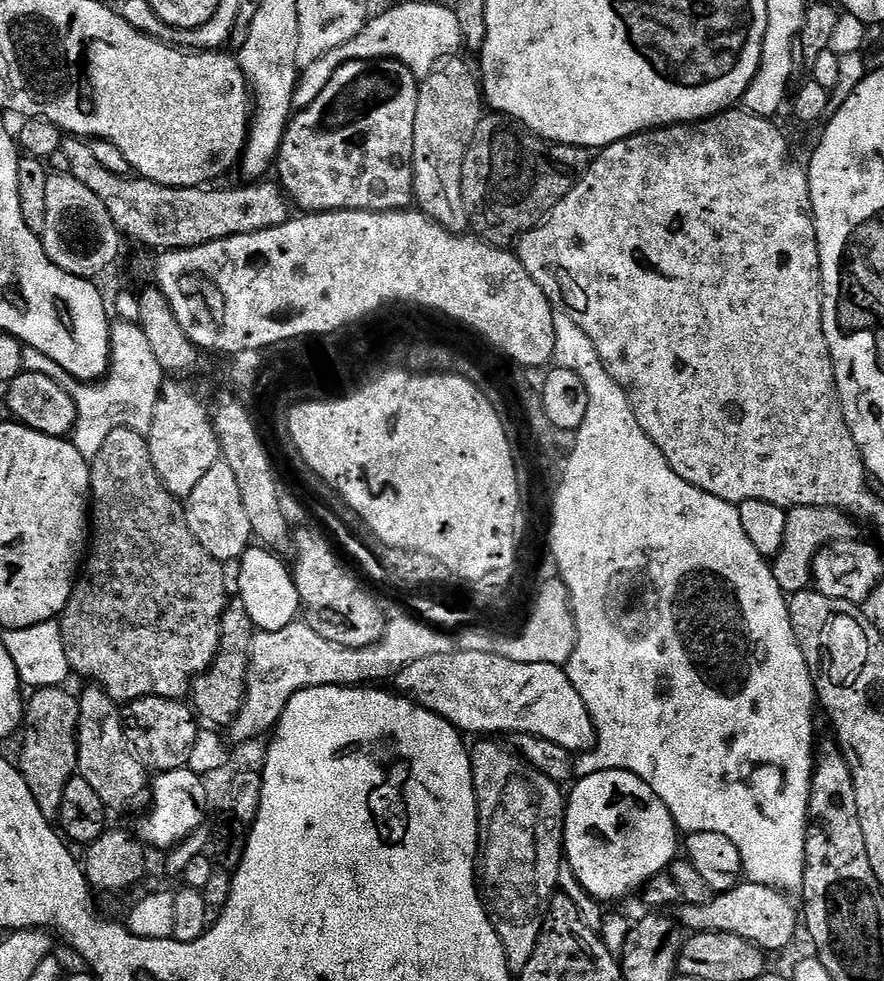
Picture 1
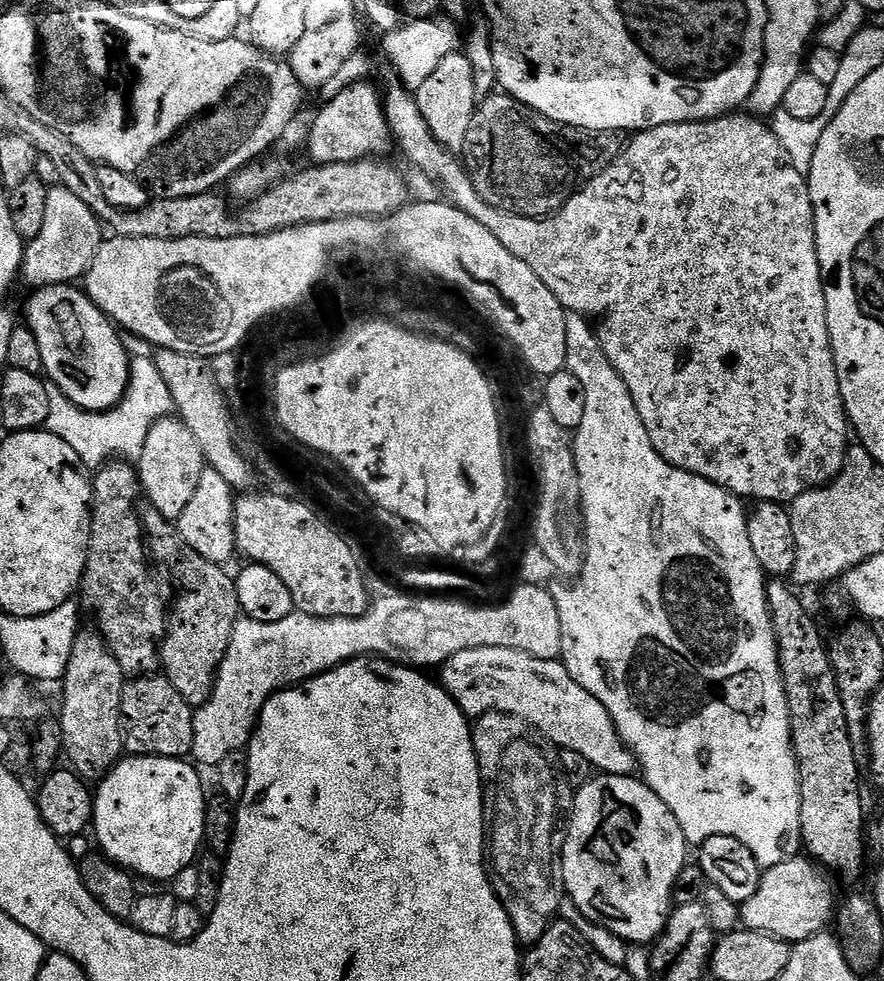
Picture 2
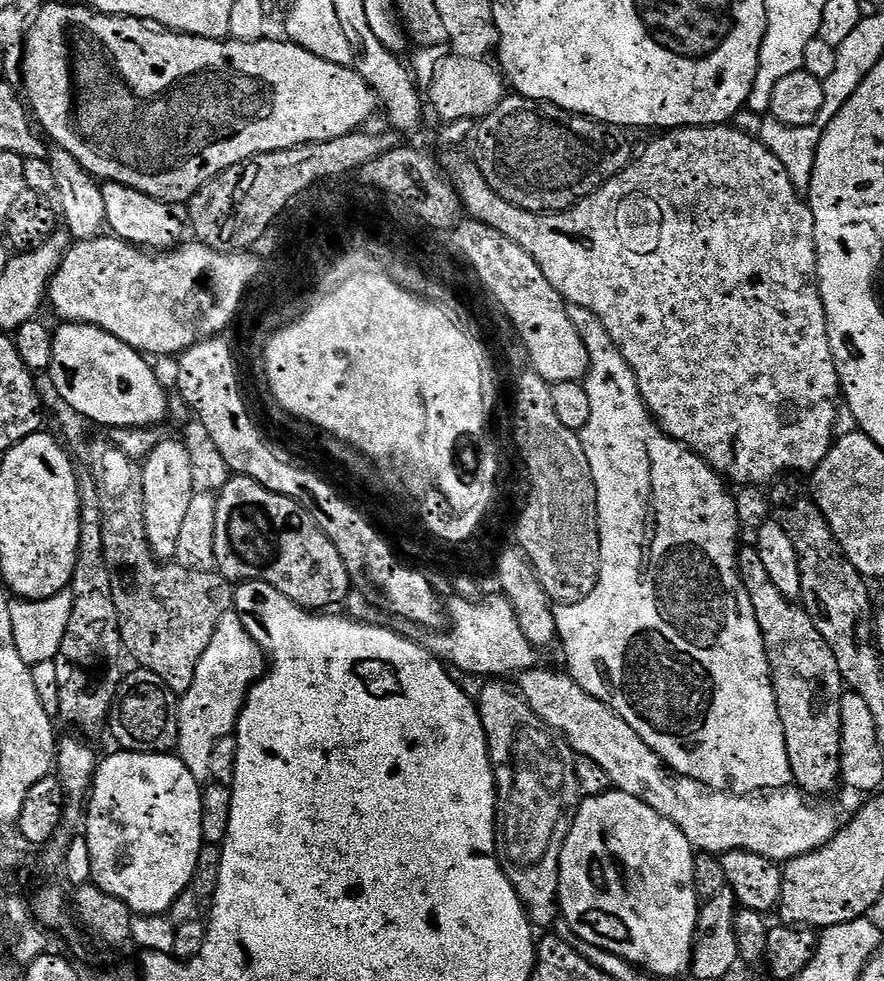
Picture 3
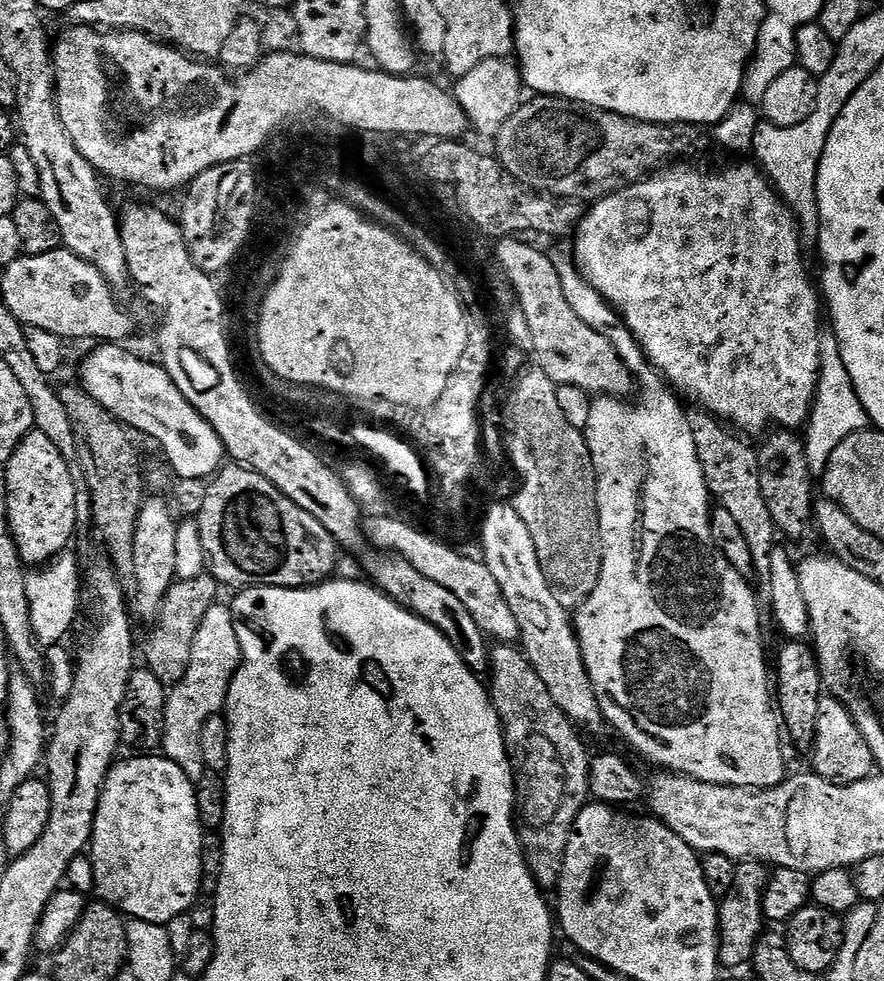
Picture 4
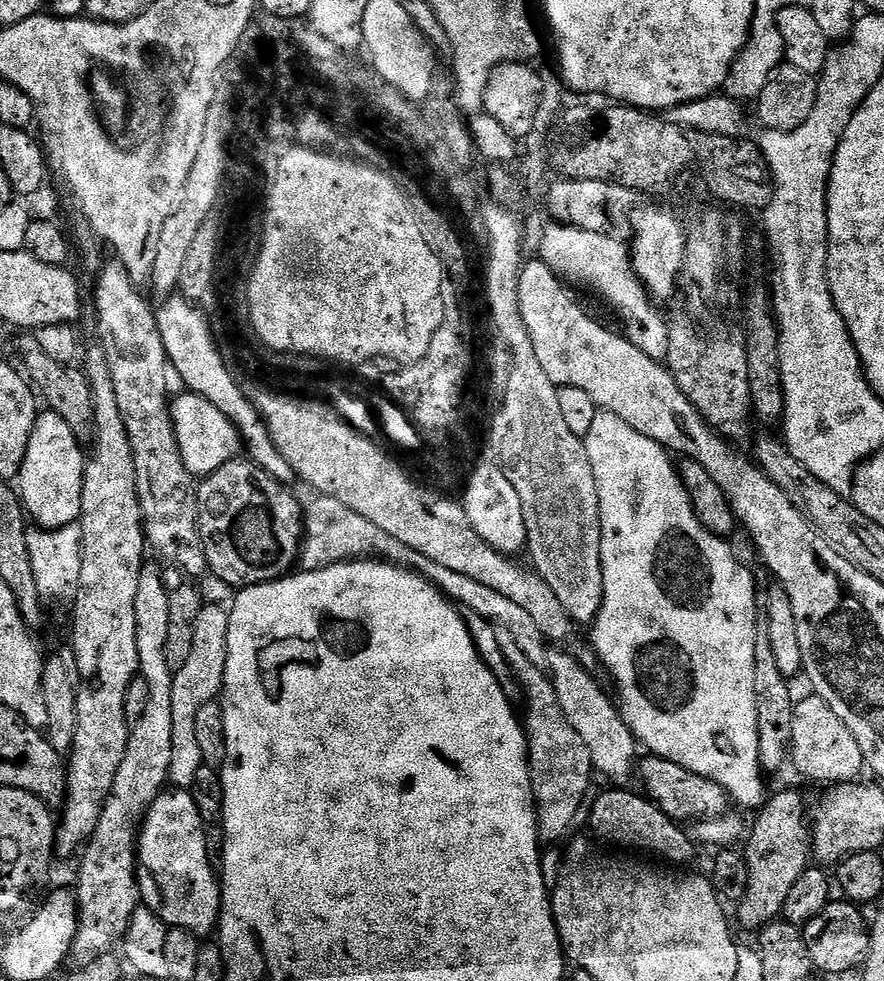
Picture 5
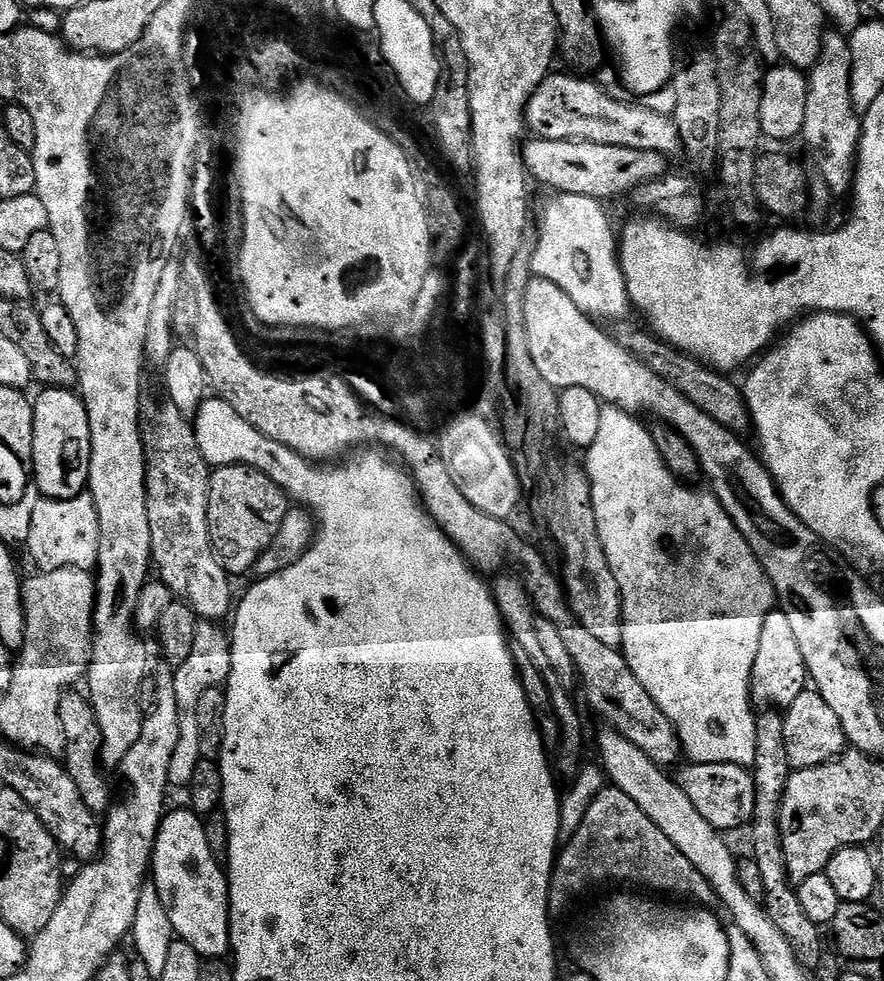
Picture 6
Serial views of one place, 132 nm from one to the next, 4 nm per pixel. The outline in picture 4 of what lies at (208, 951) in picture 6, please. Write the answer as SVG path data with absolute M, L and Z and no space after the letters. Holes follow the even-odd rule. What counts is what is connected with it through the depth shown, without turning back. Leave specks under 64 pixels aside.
M136 754L133 760L117 759L109 770L108 776L104 780L104 788L100 792L100 801L96 817L92 823L92 884L96 887L96 892L101 901L112 905L117 912L133 920L142 922L154 922L155 924L168 925L170 921L179 916L187 916L193 911L196 899L200 896L200 883L206 880L206 873L202 866L202 838L205 829L200 825L200 815L198 814L198 798L196 797L196 785L193 780L186 778L182 774L182 766L178 766L173 760L169 760L163 754Z

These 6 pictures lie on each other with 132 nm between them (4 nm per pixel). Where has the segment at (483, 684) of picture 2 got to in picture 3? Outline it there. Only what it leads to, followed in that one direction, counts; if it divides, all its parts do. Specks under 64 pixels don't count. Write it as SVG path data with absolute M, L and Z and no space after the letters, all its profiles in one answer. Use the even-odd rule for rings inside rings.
M537 666L519 673L518 690L526 698L534 714L538 714L538 718L542 718L555 732L559 732L577 756L585 756L591 758L593 762L598 762L598 766L602 766L602 770L610 774L613 789L646 802L646 806L658 810L662 818L670 818L670 822L674 822L674 826L678 826L678 830L686 834L686 838L697 853L723 854L734 850L746 850L764 856L767 860L787 862L807 852L813 852L816 848L821 848L823 844L836 837L838 819L836 820L835 810L820 808L816 805L819 803L813 802L795 786L773 788L771 791L761 791L759 794L748 794L752 796L735 796L732 793L735 791L721 790L719 787L703 784L694 778L686 778L678 774L663 758L654 754L654 750L646 746L642 738L638 738L638 734L634 734L634 726L630 726L626 718L619 716L613 708L606 706L598 698L586 694L586 690L582 690L582 686L578 686L576 680L563 671L560 672L551 672L548 668Z

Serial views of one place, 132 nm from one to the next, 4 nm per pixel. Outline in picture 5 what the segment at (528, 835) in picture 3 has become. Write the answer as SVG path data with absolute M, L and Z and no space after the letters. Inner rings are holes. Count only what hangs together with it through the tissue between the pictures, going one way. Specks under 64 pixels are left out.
M496 625L494 634L497 636L498 643L502 645L502 654L506 654L506 660L510 662L518 678L523 699L528 699L524 712L522 708L522 723L524 734L528 737L528 769L532 771L532 793L536 799L536 829L540 832L541 841L560 840L571 830L580 807L582 812L589 799L588 787L592 784L592 776L594 777L590 750L586 750L586 742L582 742L582 734L578 734L578 730L574 730L574 726L570 724L570 718L566 718L566 710L562 708L562 702L558 702L558 694L554 694L552 677L545 669L534 666L534 662L530 662L526 654L522 654L518 642L506 627Z

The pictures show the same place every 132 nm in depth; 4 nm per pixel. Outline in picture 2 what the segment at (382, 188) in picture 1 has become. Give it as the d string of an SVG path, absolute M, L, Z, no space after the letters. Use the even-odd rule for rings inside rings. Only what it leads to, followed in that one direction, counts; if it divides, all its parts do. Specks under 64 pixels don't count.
M368 83L352 84L342 90L338 98L327 101L324 109L313 118L312 129L308 132L308 156L313 165L380 158L388 147L393 147L392 131L384 113L381 93Z

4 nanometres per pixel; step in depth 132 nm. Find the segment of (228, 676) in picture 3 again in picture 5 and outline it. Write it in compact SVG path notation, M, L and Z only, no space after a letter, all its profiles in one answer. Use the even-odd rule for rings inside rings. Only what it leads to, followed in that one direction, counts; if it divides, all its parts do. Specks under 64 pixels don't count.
M212 602L205 603L204 609L198 614L198 622L194 622L194 646L190 649L190 658L186 666L175 669L174 672L174 754L170 757L168 784L176 790L191 790L194 786L194 774L204 767L202 749L198 746L198 737L194 731L194 718L206 702L217 699L224 691L224 675L226 674L226 658L228 657L228 621L229 609L219 608Z

